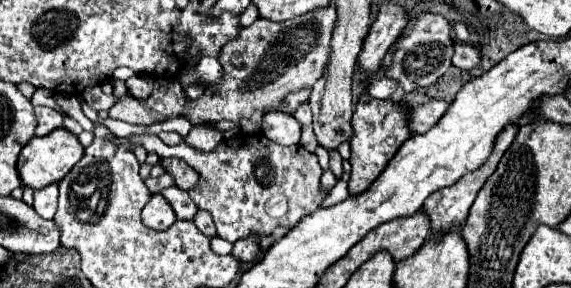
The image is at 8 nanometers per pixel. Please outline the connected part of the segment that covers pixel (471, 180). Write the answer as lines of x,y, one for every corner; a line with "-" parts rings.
507,125
507,127
497,135
497,141
495,141
495,145
493,145
493,153
487,157
487,161
481,165
481,169
465,175
461,181
457,181
457,183
445,187
445,189
439,189
437,193
433,193
433,195
427,197
427,201
425,201
425,205
423,205
423,211
429,215
431,227
433,227
433,233
435,233
435,235
437,235
437,233
445,233
447,229
451,229
451,227
455,227
455,225
461,225
461,223
465,221
465,217
469,215
469,207
473,205
473,197
477,197
477,189
481,189
481,185
485,185
485,181
493,175
493,171
497,169
499,159
503,157
503,153
505,153
505,151
509,149
509,145
513,143
513,139
515,139
515,135
517,135
517,129
519,129
517,125

